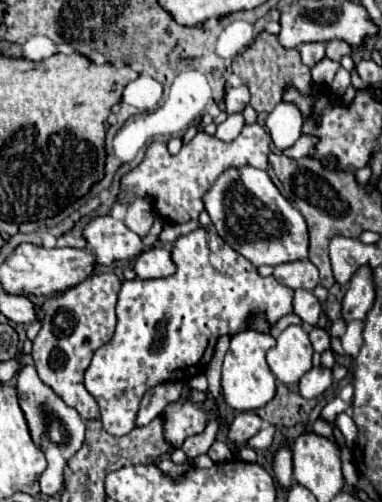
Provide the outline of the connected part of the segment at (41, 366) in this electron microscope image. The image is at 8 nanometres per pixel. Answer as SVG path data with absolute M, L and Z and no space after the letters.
M96 273L88 277L86 281L70 287L66 293L58 297L50 297L42 305L42 329L34 339L32 357L34 367L40 375L40 379L54 389L58 397L70 407L74 407L82 419L98 419L98 403L84 387L84 371L90 365L90 359L94 351L102 345L106 345L116 327L116 297L120 291L122 281L114 273Z

